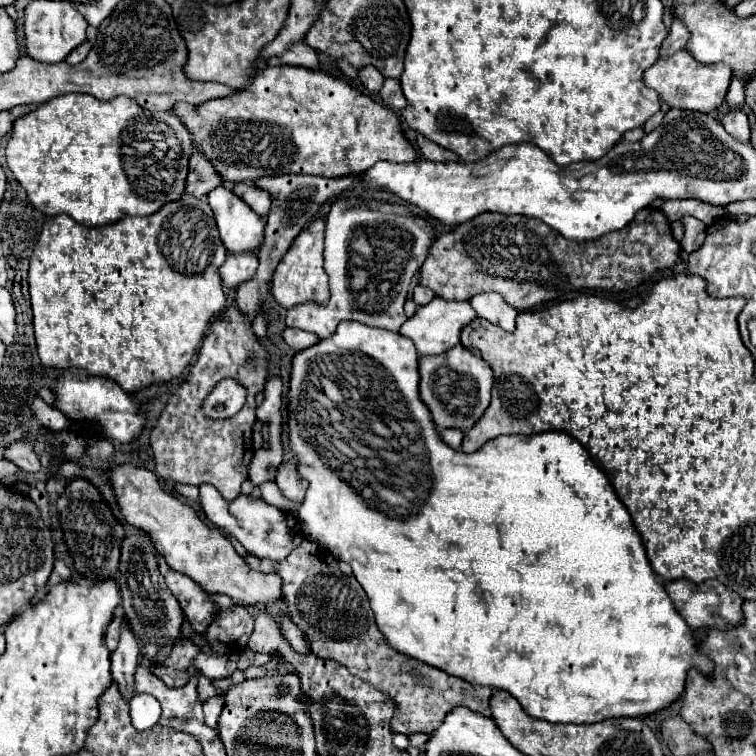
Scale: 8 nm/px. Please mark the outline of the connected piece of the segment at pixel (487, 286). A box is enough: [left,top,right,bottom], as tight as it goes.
[420,207,680,311]

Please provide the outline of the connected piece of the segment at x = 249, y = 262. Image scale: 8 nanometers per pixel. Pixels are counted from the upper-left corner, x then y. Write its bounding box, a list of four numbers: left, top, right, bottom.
[220,253,258,289]

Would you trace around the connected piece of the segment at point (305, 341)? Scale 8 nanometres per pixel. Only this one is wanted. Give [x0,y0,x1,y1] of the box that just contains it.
[282,327,320,351]

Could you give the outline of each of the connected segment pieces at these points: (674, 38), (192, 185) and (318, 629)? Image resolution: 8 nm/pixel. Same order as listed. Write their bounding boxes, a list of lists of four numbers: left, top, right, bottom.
[[660,19,690,57],[186,151,222,197],[246,539,492,733]]

